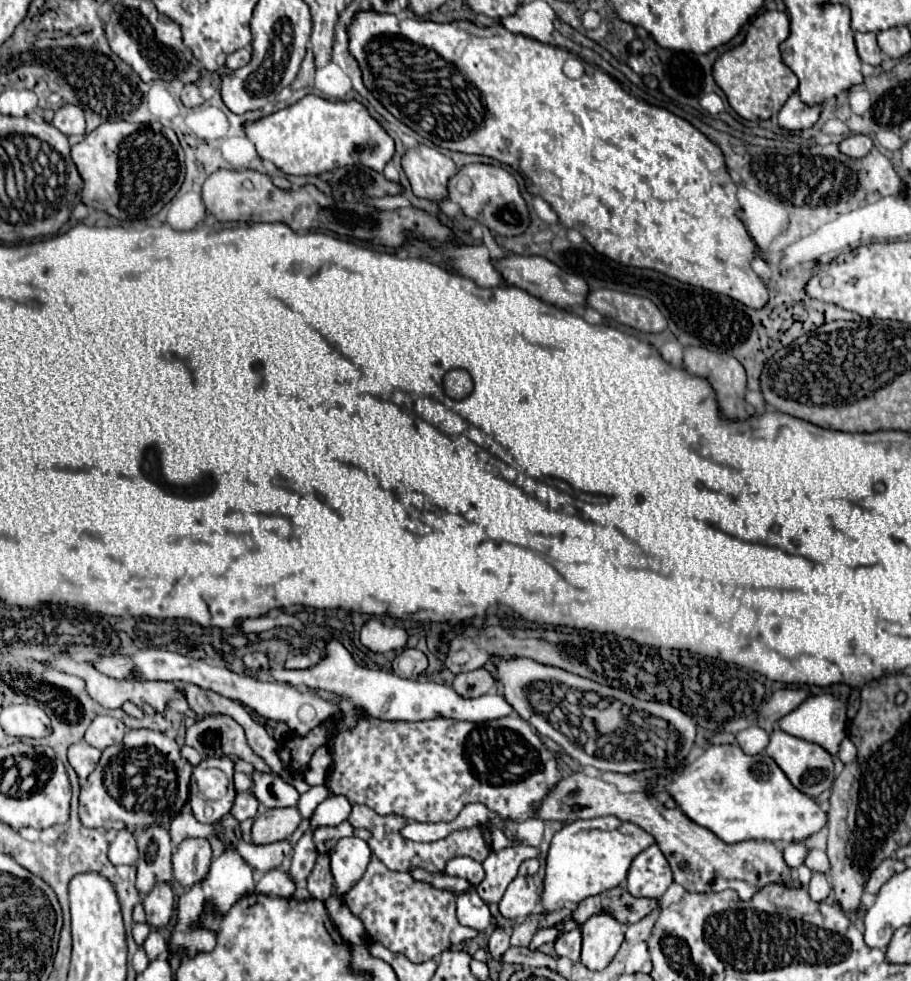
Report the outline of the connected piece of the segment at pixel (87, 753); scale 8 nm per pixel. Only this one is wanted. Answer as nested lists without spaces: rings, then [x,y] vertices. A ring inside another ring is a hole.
[[[81,741],[77,745],[71,745],[67,755],[69,755],[69,763],[77,771],[79,779],[85,781],[91,775],[91,771],[95,769],[95,765],[97,765],[97,761],[101,757],[101,751],[95,749],[95,747],[91,747],[89,743]]]

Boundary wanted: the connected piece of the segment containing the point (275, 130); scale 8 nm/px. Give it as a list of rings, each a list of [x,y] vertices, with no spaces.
[[[305,95],[291,107],[285,107],[269,117],[263,117],[257,123],[247,123],[245,129],[247,137],[255,143],[259,157],[275,163],[275,167],[279,167],[285,175],[321,175],[349,165],[365,165],[375,171],[383,171],[395,155],[395,141],[389,137],[383,125],[371,117],[369,109],[355,99],[329,101],[317,95]]]

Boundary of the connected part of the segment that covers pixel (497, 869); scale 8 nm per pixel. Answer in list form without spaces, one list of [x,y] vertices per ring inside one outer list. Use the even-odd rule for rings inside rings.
[[[525,845],[491,851],[491,855],[483,861],[483,869],[487,877],[477,887],[479,897],[485,903],[499,903],[507,885],[517,877],[519,865],[533,857],[539,857],[539,849],[525,847]]]

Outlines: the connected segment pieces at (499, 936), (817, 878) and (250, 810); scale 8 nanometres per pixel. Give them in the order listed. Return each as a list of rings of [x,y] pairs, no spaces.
[[[497,927],[489,939],[489,953],[495,961],[501,961],[503,953],[509,949],[509,933],[501,927]]]
[[[813,873],[811,883],[809,883],[809,895],[811,895],[811,899],[823,901],[823,899],[827,899],[829,891],[831,891],[831,885],[829,885],[827,877],[823,873]]]
[[[249,789],[249,791],[243,791],[237,795],[231,815],[237,821],[245,821],[245,819],[253,819],[257,815],[257,809],[259,809],[259,801],[255,799],[255,793]]]

